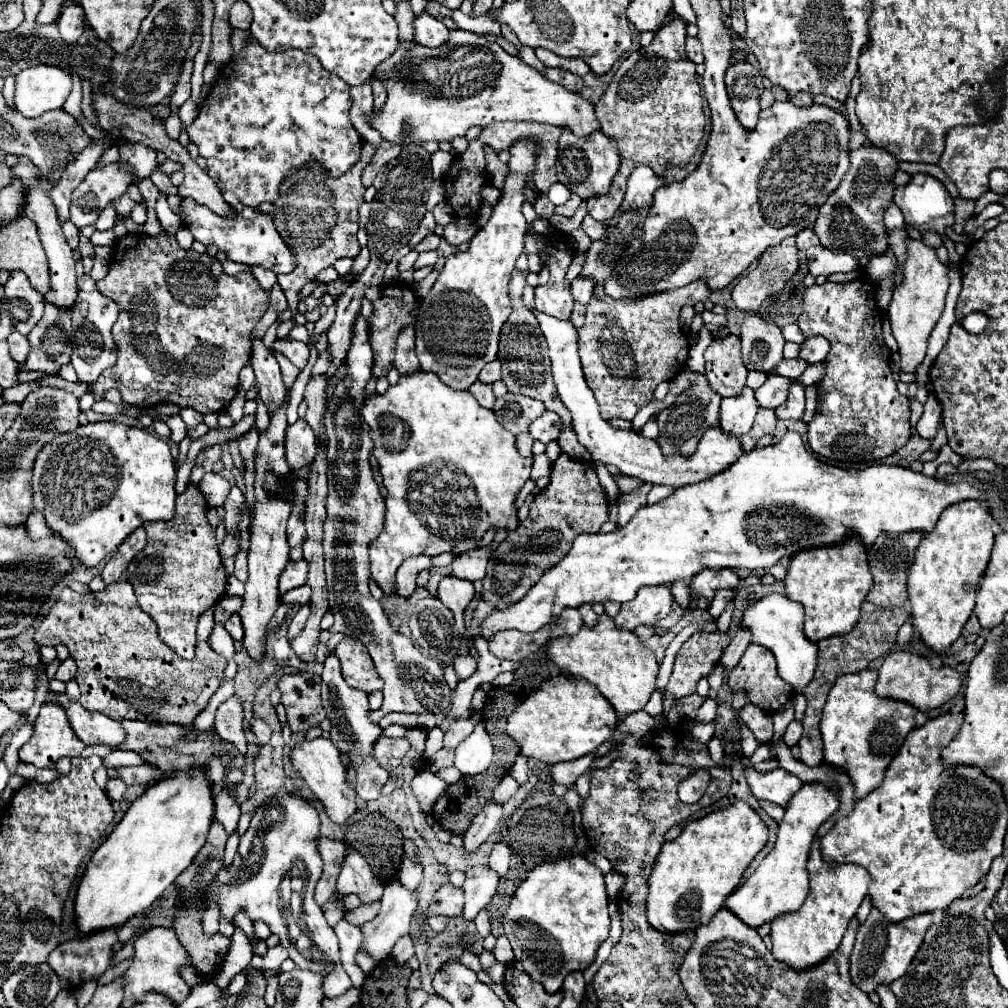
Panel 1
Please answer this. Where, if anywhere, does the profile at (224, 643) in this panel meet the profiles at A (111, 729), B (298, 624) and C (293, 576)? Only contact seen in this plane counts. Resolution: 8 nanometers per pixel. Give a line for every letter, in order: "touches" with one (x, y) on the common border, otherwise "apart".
A: apart
B: apart
C: apart

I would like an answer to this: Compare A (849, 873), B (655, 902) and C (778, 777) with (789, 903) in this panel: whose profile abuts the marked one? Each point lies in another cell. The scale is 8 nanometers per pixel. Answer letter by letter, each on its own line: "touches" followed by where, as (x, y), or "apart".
A: touches (808, 886)
B: touches (731, 893)
C: touches (793, 795)

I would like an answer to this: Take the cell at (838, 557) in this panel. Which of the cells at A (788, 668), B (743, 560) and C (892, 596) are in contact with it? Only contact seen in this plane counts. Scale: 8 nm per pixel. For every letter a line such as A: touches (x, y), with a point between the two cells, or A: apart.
A: touches (804, 618)
B: touches (834, 544)
C: touches (870, 573)

